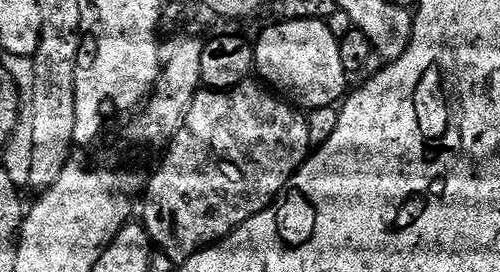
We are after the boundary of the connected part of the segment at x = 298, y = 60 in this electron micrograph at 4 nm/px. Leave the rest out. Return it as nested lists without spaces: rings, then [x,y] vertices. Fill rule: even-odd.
[[[321,20],[275,22],[272,28],[267,28],[260,34],[259,41],[254,41],[254,71],[257,76],[259,74],[258,79],[264,85],[270,86],[276,93],[282,94],[292,105],[300,109],[330,108],[344,99],[348,91],[347,84],[349,84],[345,66],[341,66],[339,42],[340,39],[334,37],[327,29],[326,23]]]

